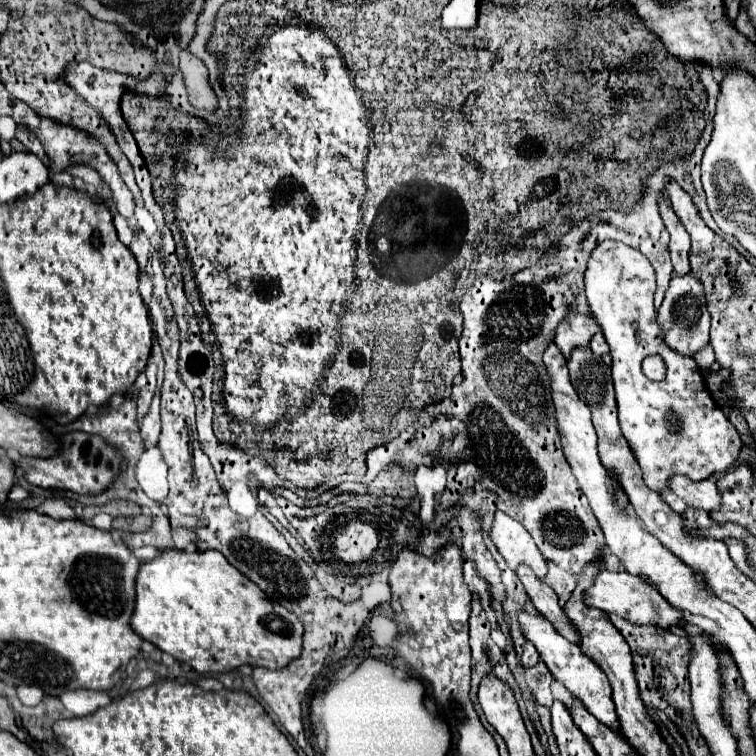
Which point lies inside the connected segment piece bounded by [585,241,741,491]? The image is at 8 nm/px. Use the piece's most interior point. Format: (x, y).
(619, 282)

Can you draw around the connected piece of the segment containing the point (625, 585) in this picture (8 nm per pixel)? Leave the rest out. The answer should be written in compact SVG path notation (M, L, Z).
M603 569L593 587L587 591L587 597L585 597L587 605L591 607L597 607L601 609L603 613L611 615L619 615L635 625L653 625L653 627L661 627L661 629L669 629L669 627L675 627L675 625L681 625L683 621L683 613L675 607L669 605L669 601L665 597L661 597L651 585L647 585L641 577L635 577L627 571L619 571L619 573L611 573L607 569Z

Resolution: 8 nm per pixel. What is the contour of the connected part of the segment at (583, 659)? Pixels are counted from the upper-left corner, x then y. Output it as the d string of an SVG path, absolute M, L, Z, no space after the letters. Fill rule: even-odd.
M531 611L519 613L519 623L523 625L523 633L527 633L527 639L533 645L537 645L537 649L541 653L541 659L547 663L553 677L559 679L565 685L565 689L575 699L579 699L583 703L583 707L591 715L595 715L603 725L607 725L613 731L621 731L619 729L619 719L617 719L617 713L615 713L615 705L613 705L613 699L611 699L611 687L609 687L607 675L601 669L597 669L597 665L587 655L583 655L579 645L573 645L567 639L563 639L553 629L553 625L549 621L545 621L541 615L533 615Z

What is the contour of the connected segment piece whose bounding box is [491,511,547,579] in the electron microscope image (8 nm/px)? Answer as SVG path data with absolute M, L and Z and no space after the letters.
M495 513L491 539L497 545L499 553L505 557L509 569L517 571L519 565L527 565L533 569L533 573L543 579L547 575L547 561L537 549L533 537L527 533L527 529L511 519L505 513Z

